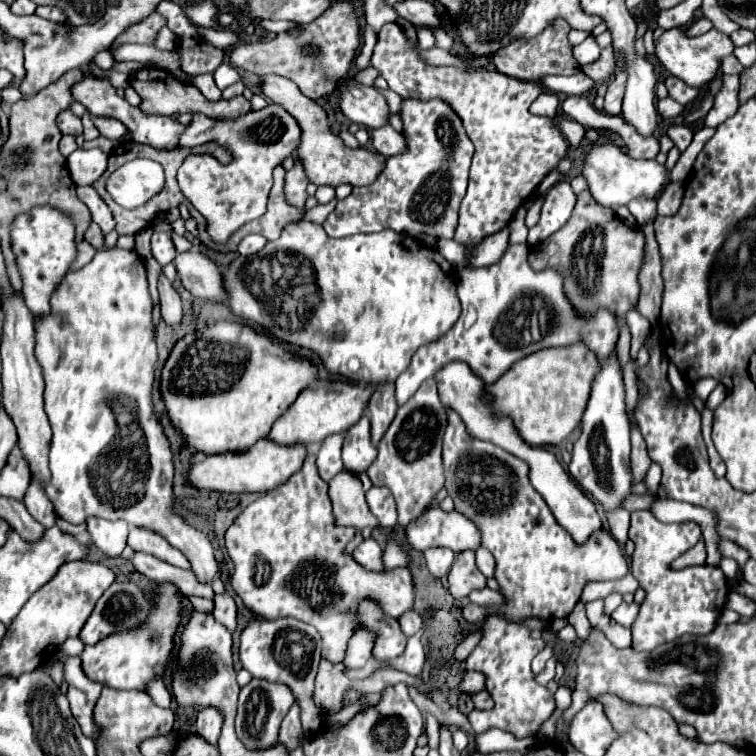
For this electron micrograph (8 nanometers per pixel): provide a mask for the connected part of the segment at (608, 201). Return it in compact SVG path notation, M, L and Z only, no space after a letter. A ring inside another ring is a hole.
M593 144L581 164L581 174L595 202L609 208L627 206L629 200L637 196L649 196L653 200L657 192L663 190L665 182L669 182L669 172L663 164L655 160L635 160L615 144Z

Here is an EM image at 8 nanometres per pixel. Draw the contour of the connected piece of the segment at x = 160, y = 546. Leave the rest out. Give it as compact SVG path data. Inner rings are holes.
M131 528L129 530L129 542L127 542L135 552L147 552L157 558L163 558L165 562L171 562L179 568L189 570L189 560L175 550L161 534L155 534L151 528Z

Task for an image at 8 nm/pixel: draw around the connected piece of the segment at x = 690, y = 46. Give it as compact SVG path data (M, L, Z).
M671 28L671 30L665 30L661 34L661 38L655 40L655 56L659 58L659 62L667 68L669 74L681 78L685 84L689 84L693 88L707 86L717 76L721 58L733 54L733 50L735 50L735 46L733 46L731 38L715 28L711 28L711 32L707 32L699 38L687 38L681 28Z

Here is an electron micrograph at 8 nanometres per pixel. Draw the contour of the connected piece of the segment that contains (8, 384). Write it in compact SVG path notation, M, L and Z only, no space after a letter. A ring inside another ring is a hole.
M19 302L19 306L3 306L5 310L5 326L3 326L3 342L1 342L1 358L3 358L3 396L1 404L7 416L13 420L19 436L19 448L23 454L23 460L29 466L31 482L25 492L23 504L27 512L43 526L51 528L57 520L57 514L53 510L51 500L45 494L45 484L49 482L49 442L51 442L51 426L47 420L47 414L43 410L43 374L41 366L33 354L35 350L35 318L27 310L25 302Z

